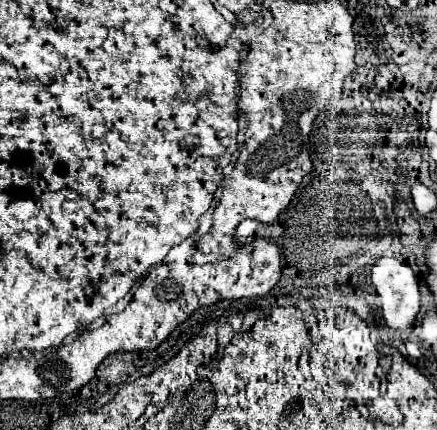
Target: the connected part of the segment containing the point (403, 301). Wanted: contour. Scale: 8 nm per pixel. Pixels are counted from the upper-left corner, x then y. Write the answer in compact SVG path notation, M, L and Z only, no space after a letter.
M381 257L371 267L371 281L373 281L373 287L379 295L379 299L381 299L383 320L389 327L399 329L401 341L407 341L407 331L403 331L403 329L407 329L415 321L415 315L419 313L419 289L417 289L419 281L417 281L415 271L407 263L395 259L395 257Z

